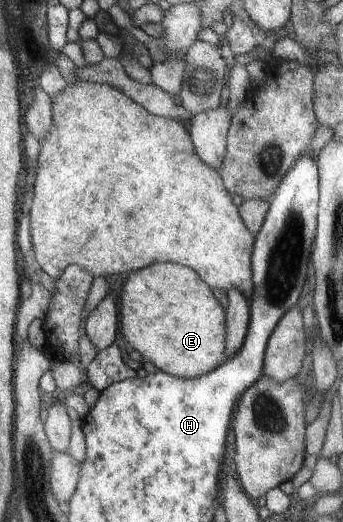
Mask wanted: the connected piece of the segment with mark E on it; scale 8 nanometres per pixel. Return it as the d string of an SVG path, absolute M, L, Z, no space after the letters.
M154 262L146 267L127 273L123 283L123 293L121 293L121 309L118 311L118 329L121 331L123 340L129 347L137 351L145 362L152 363L158 370L165 374L177 378L195 378L214 368L217 368L225 359L224 340L225 340L225 309L215 300L210 288L197 276L197 272L191 269L175 264L174 262Z

